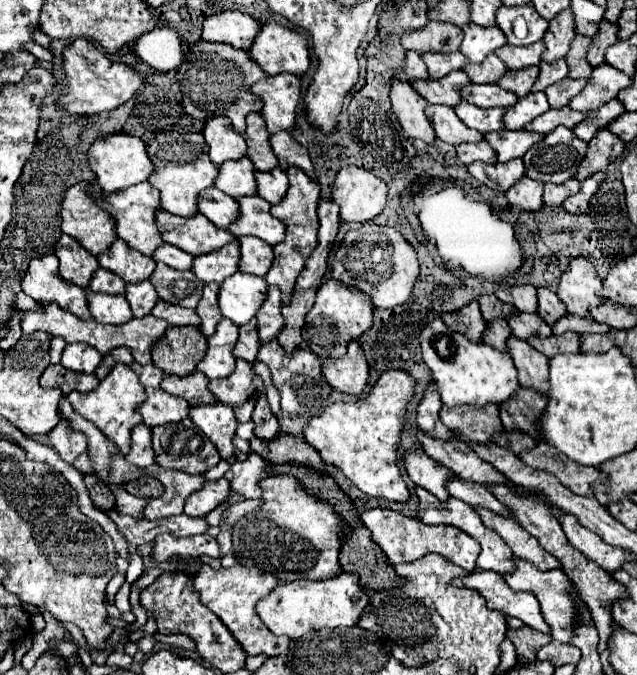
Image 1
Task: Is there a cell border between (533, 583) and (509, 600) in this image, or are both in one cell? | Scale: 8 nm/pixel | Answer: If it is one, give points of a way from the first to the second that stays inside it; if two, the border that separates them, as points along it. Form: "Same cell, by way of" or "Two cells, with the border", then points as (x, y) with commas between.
Two cells, with the border (503, 576), (504, 581), (514, 591), (533, 593), (536, 596), (536, 599), (540, 602), (544, 621), (547, 621), (547, 624), (550, 626), (551, 634)

